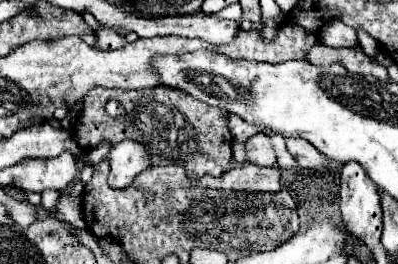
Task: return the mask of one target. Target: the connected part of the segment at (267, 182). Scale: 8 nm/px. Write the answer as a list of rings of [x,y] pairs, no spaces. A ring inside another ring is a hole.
[[[235,165],[221,177],[201,177],[191,181],[191,185],[211,187],[211,189],[233,189],[233,191],[269,191],[277,193],[281,189],[279,169],[257,167],[257,165]]]

